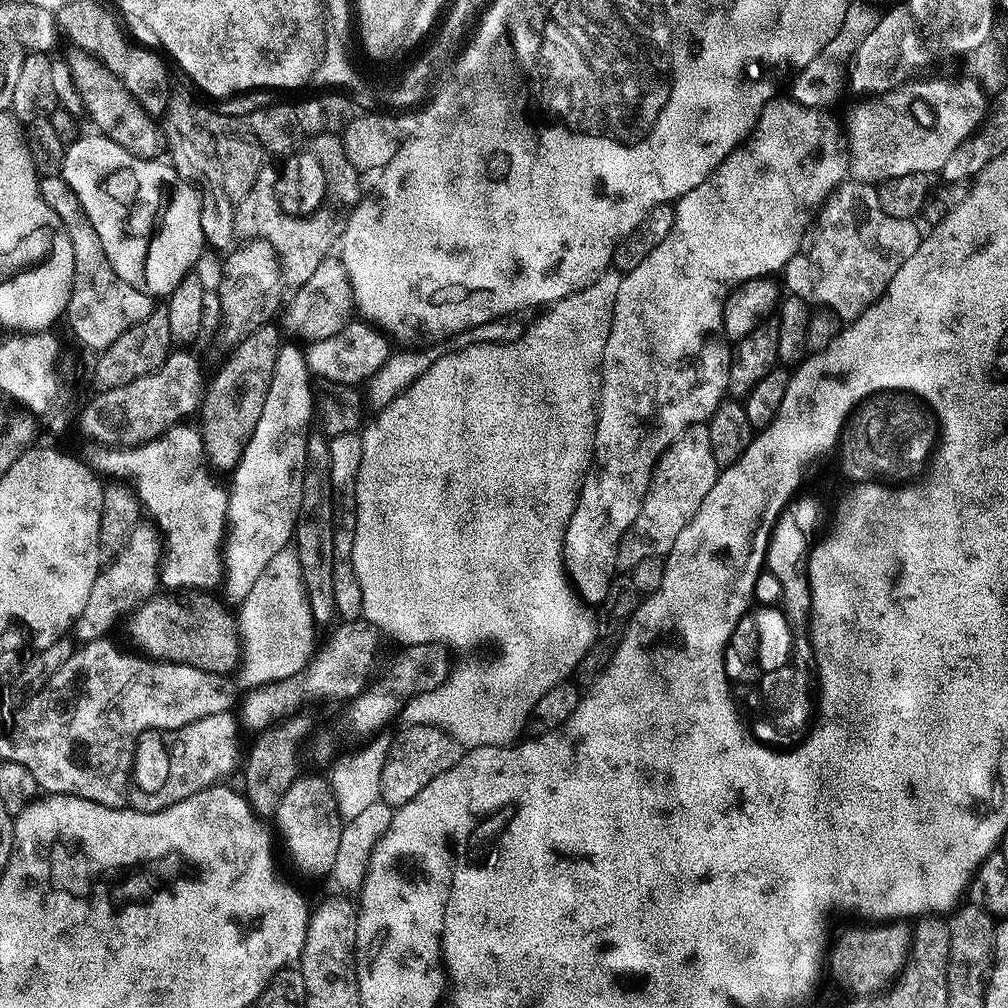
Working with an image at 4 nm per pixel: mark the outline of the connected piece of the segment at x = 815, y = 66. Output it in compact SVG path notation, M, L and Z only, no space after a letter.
M852 3L850 10L846 10L846 22L842 22L842 30L838 30L838 34L834 34L834 38L830 38L830 42L822 46L822 50L812 61L806 62L806 66L791 77L791 99L804 108L831 109L830 106L839 98L840 91L846 88L858 46L862 46L862 40L870 34L870 30L874 30L877 19L878 12L870 5Z

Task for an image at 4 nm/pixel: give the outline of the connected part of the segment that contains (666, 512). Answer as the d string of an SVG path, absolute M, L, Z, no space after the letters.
M707 423L690 426L658 458L640 507L640 516L634 518L626 534L622 534L622 542L618 542L617 569L631 570L642 562L642 558L667 556L678 534L682 534L694 514L698 514L698 506L702 506L702 498L710 494L710 486L714 486L717 475Z

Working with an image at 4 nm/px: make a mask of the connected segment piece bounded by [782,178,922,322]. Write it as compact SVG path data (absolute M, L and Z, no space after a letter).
M851 178L845 179L844 183L839 184L825 198L813 215L794 258L790 258L784 268L783 287L791 295L805 300L809 306L819 306L832 311L841 321L856 320L888 289L890 278L898 274L902 262L906 262L906 258L910 258L914 250L918 250L922 231L920 232L916 223L915 219L890 218L890 214L883 213L878 206L878 196L873 185L861 184L859 180Z

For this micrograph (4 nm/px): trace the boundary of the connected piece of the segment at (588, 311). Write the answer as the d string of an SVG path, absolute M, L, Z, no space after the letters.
M615 270L602 272L597 280L590 282L590 286L555 300L539 313L541 316L517 340L509 338L502 344L466 344L457 347L457 352L437 355L431 366L411 386L402 390L390 406L379 409L373 415L376 417L367 421L368 429L366 424L362 432L362 466L358 466L356 479L352 565L358 584L362 586L363 619L370 621L385 635L412 636L408 638L416 642L435 642L449 649L488 647L496 651L488 652L477 660L464 660L457 668L455 665L433 692L419 692L402 709L402 716L408 724L437 724L468 748L517 743L529 727L538 698L542 698L550 686L565 683L575 673L583 656L596 644L598 620L593 609L570 583L564 566L564 539L566 526L570 526L574 506L580 497L584 475L592 467L600 359L602 350L606 350L606 338L610 338L610 322L614 298L618 298L620 277L621 273Z

